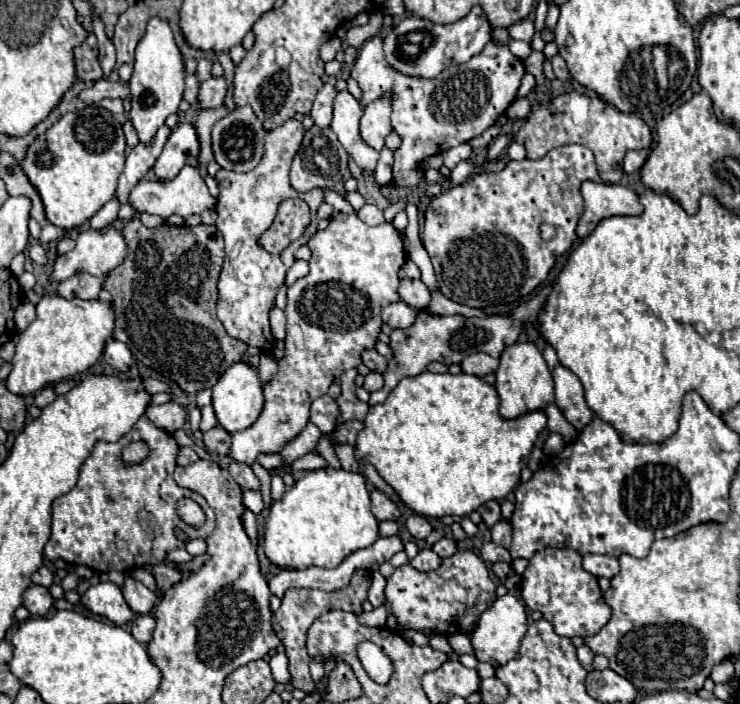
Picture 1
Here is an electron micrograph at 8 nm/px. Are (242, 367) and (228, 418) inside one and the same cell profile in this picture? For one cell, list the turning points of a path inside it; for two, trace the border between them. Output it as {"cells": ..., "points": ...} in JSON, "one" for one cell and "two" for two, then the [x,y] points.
{"cells":"one","points":[[239,393]]}

